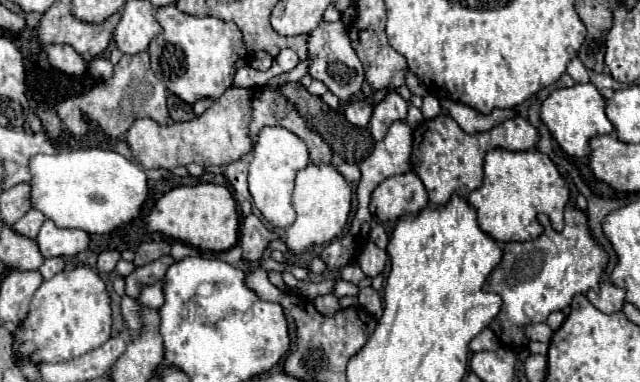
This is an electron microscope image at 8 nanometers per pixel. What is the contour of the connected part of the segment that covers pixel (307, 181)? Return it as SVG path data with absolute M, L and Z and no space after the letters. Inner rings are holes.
M308 165L298 171L296 187L292 195L292 207L296 211L296 221L286 229L286 245L290 255L302 255L316 245L328 245L334 237L338 237L348 221L352 201L352 189L346 179L334 169L334 165Z

